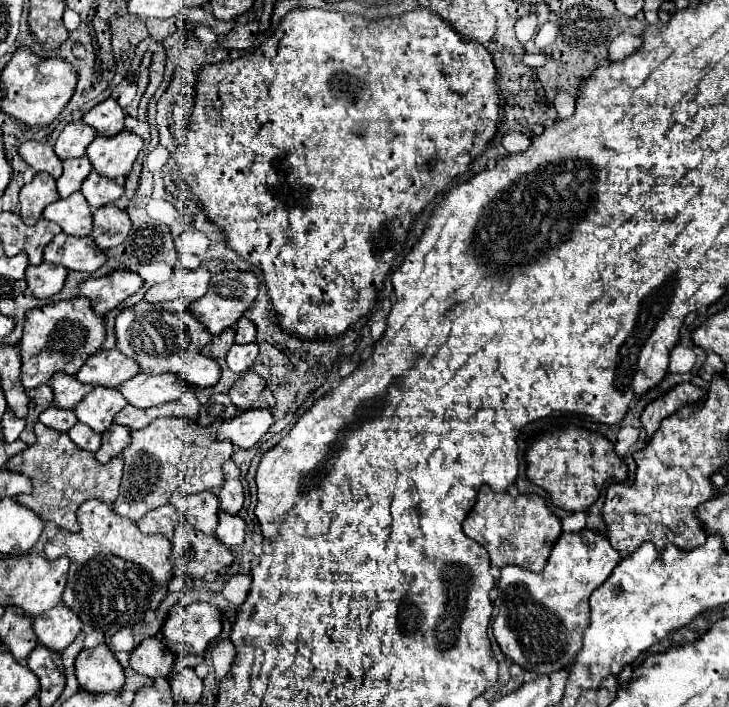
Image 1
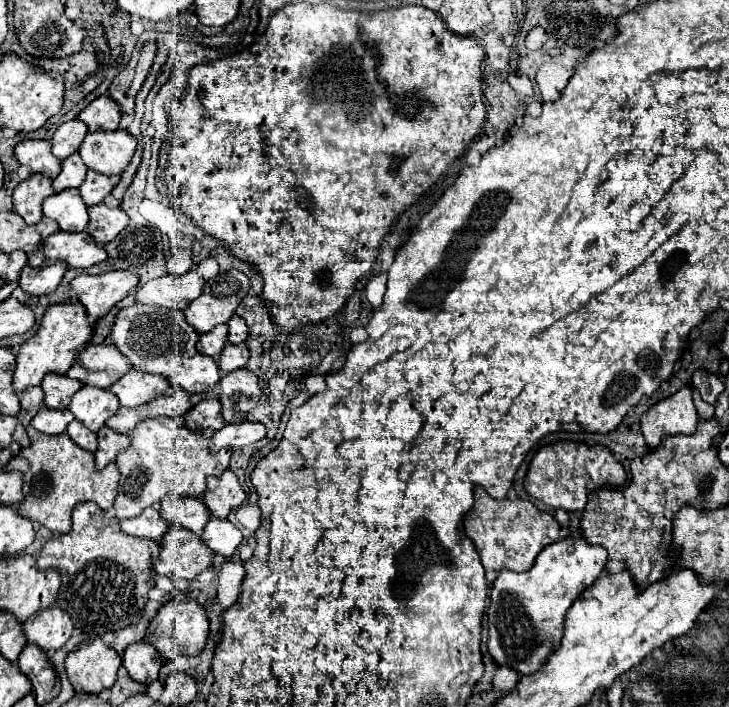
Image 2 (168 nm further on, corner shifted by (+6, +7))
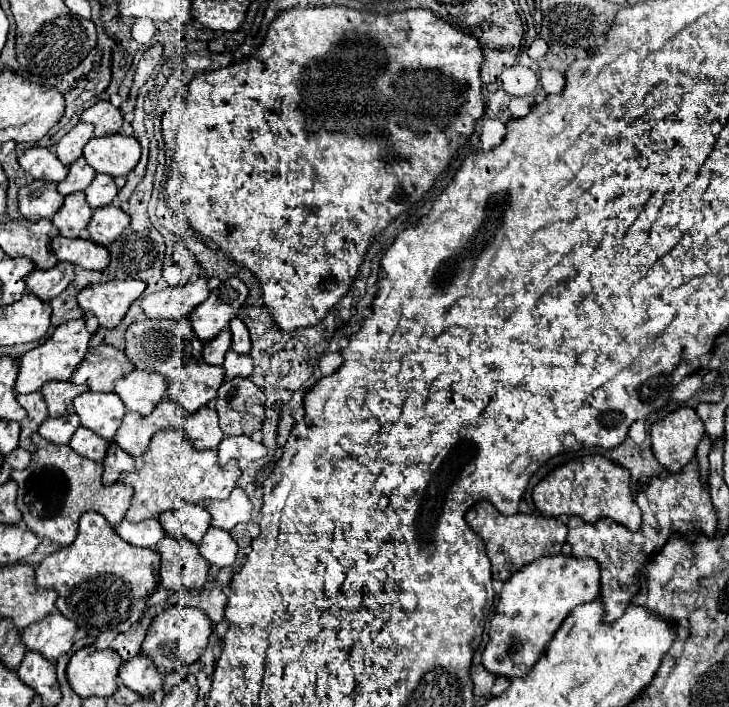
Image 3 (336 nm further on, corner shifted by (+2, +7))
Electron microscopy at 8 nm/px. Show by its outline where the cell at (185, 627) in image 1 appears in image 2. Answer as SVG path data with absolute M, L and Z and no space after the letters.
M171 599L151 619L143 641L151 643L165 660L172 660L177 655L185 655L185 657L197 655L205 647L207 635L209 635L209 619L205 615L205 609L194 600L176 602Z

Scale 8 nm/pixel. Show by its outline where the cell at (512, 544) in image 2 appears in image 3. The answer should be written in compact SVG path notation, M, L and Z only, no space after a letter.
M477 501L469 509L469 521L473 531L483 539L485 553L491 561L493 579L507 581L517 569L523 565L543 557L543 555L555 555L561 551L563 543L567 541L567 525L559 517L543 517L543 515L503 515L499 513L493 503L489 501Z

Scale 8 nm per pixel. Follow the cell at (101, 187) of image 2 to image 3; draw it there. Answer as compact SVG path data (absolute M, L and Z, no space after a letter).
M97 173L95 179L91 181L91 185L85 189L85 197L87 197L87 203L91 209L109 205L115 199L115 195L117 195L117 185L115 185L113 177L103 175L103 173Z

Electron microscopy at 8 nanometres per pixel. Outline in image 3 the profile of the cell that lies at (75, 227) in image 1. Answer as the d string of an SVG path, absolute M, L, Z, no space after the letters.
M71 193L65 197L63 207L53 215L53 223L63 237L79 237L87 227L93 211L85 201L85 193Z

